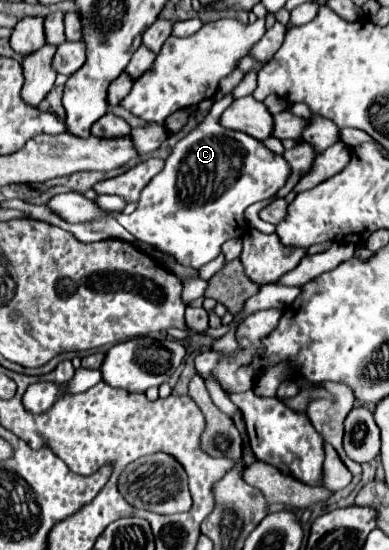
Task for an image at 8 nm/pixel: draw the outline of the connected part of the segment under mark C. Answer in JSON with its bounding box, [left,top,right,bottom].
[118,94,290,270]

